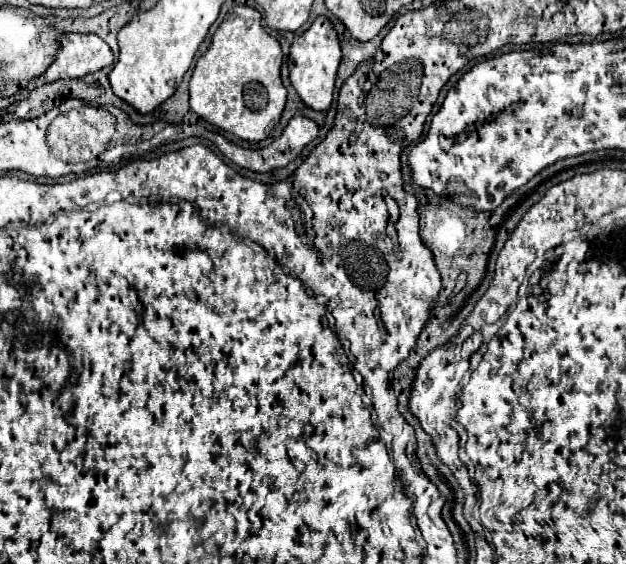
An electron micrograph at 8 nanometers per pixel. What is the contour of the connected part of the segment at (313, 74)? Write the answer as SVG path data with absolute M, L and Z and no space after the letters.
M319 16L309 30L305 30L301 36L295 38L291 44L287 68L289 68L289 80L301 100L313 108L313 110L327 110L333 98L333 86L335 86L335 74L337 66L341 62L341 48L339 48L339 38L335 34L333 24L325 18Z

